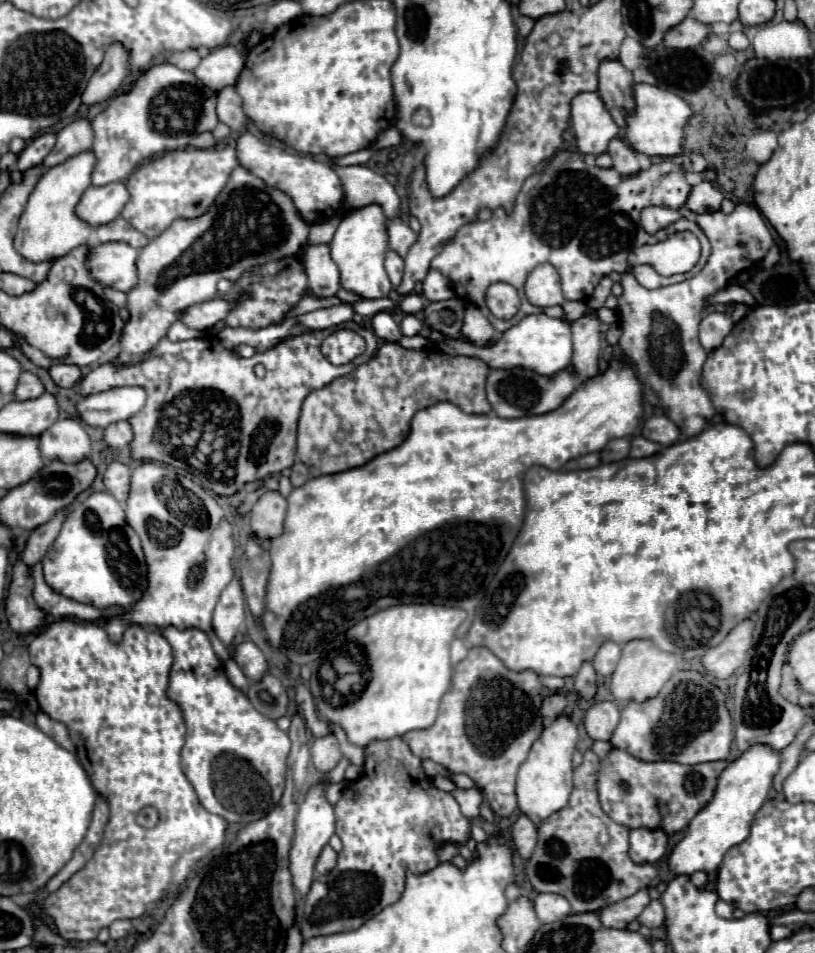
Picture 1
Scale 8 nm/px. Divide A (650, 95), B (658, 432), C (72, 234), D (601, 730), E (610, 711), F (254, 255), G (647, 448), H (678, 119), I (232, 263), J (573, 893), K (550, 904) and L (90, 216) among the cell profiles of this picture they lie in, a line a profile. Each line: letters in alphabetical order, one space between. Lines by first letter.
A H
B
C
D E
F I
G
J
K
L

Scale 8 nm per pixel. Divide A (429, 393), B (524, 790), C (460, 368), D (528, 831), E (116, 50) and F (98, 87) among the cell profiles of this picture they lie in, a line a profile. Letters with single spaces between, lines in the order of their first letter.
A C
B
D
E F

